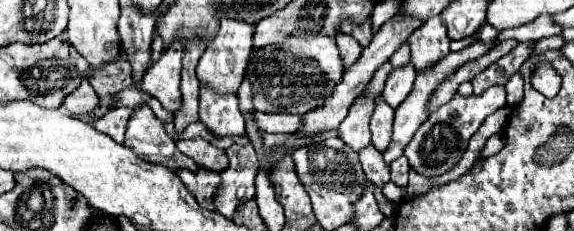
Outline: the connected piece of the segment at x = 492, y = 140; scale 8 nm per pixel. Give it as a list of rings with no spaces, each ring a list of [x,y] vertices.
[[[501,133],[491,135],[489,139],[487,139],[487,143],[485,143],[485,147],[483,147],[483,151],[481,151],[481,157],[483,159],[487,159],[487,157],[491,157],[491,155],[495,155],[495,153],[499,153],[505,144],[504,136]]]

